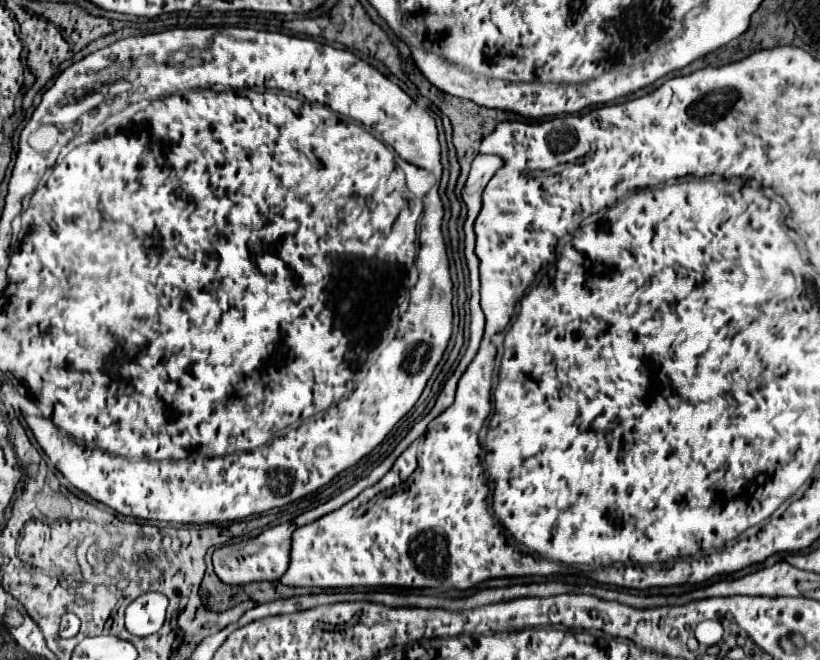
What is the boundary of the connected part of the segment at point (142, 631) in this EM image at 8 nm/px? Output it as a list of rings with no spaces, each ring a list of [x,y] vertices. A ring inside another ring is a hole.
[[[158,592],[138,596],[126,608],[126,630],[138,638],[158,632],[166,619],[168,603],[167,597]]]

